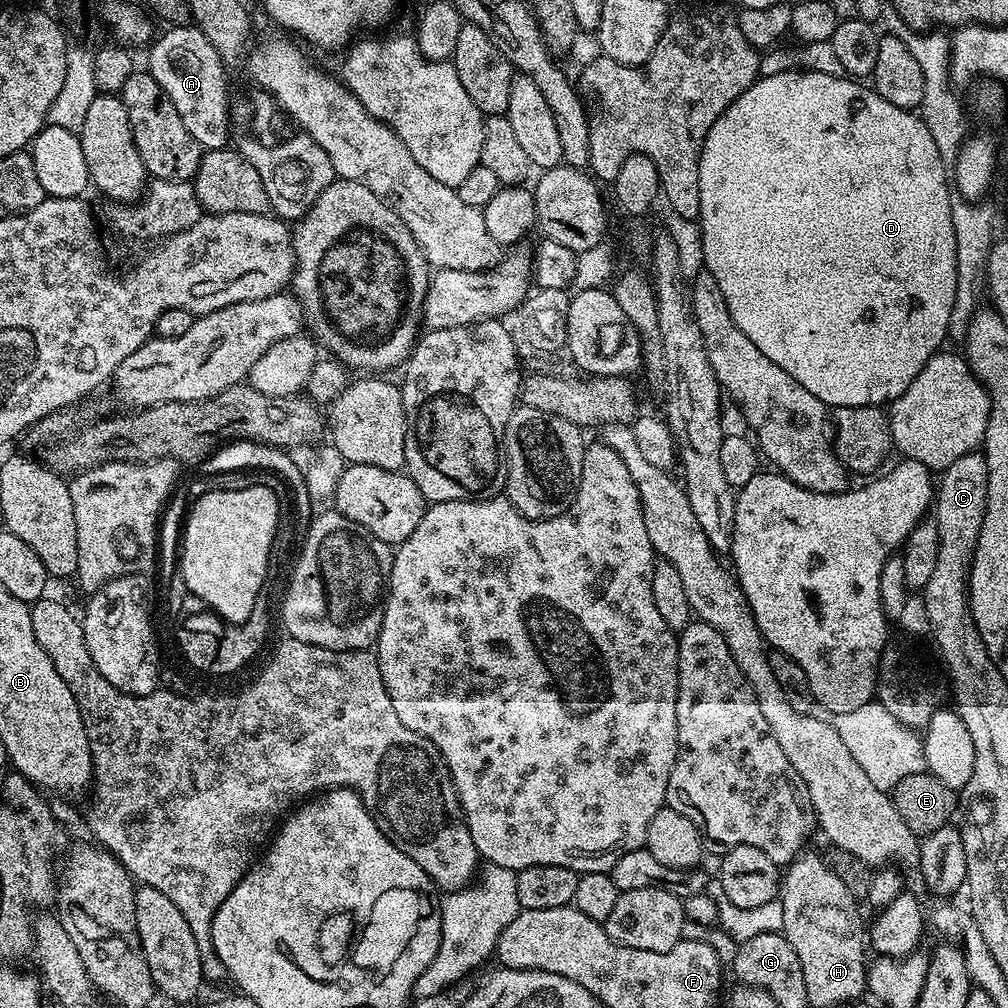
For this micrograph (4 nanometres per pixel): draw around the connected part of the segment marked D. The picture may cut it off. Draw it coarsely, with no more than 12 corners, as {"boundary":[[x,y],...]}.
{"boundary":[[844,76],[702,146],[738,330],[832,410],[949,339],[949,169]]}

